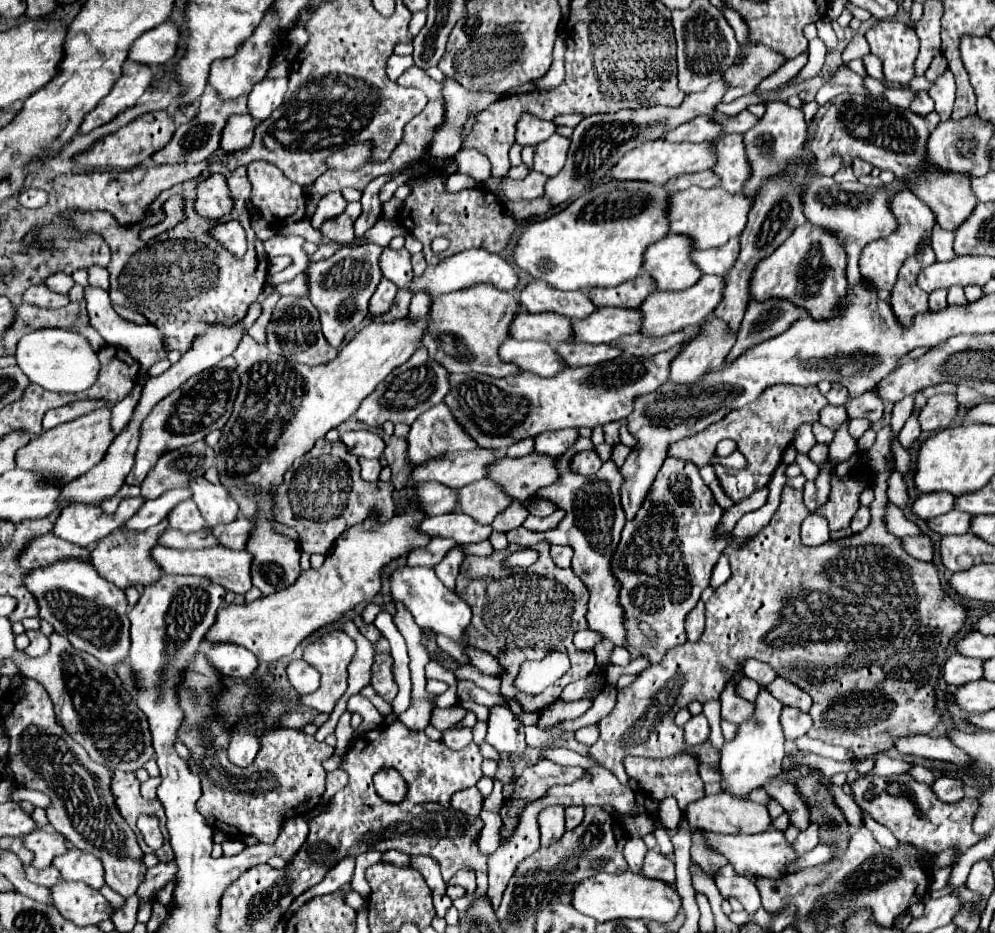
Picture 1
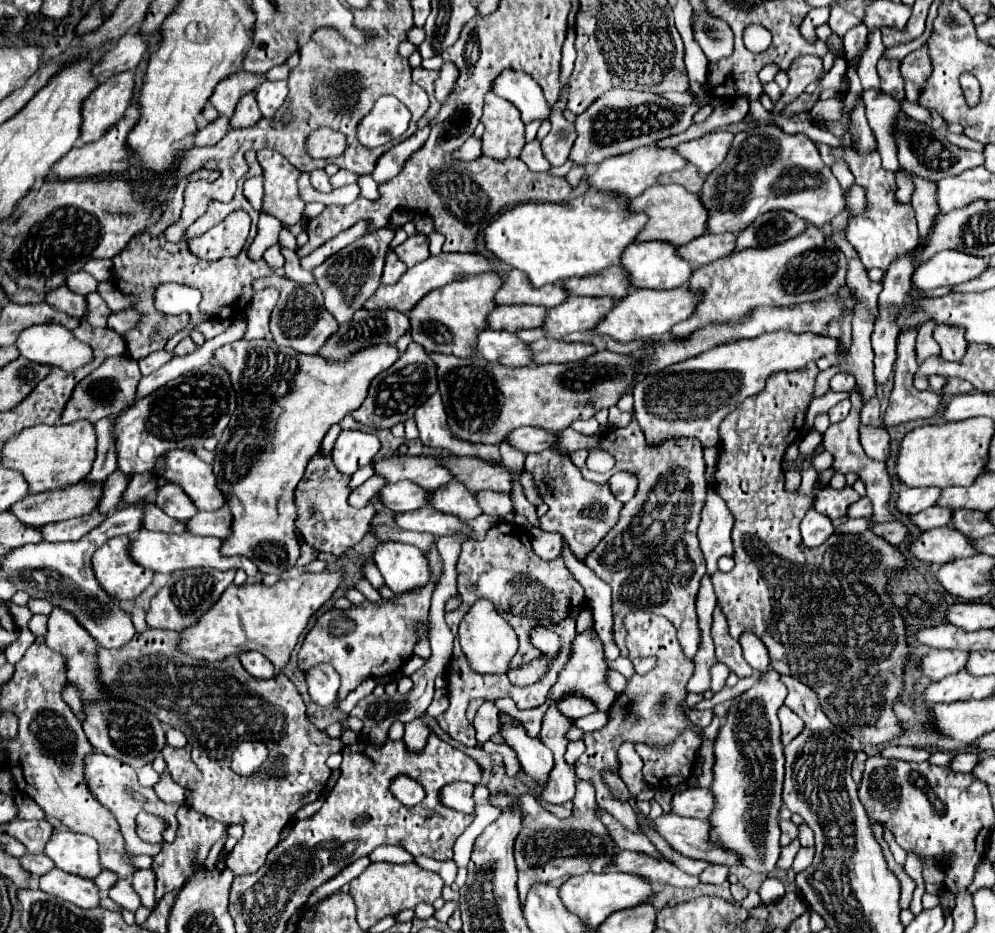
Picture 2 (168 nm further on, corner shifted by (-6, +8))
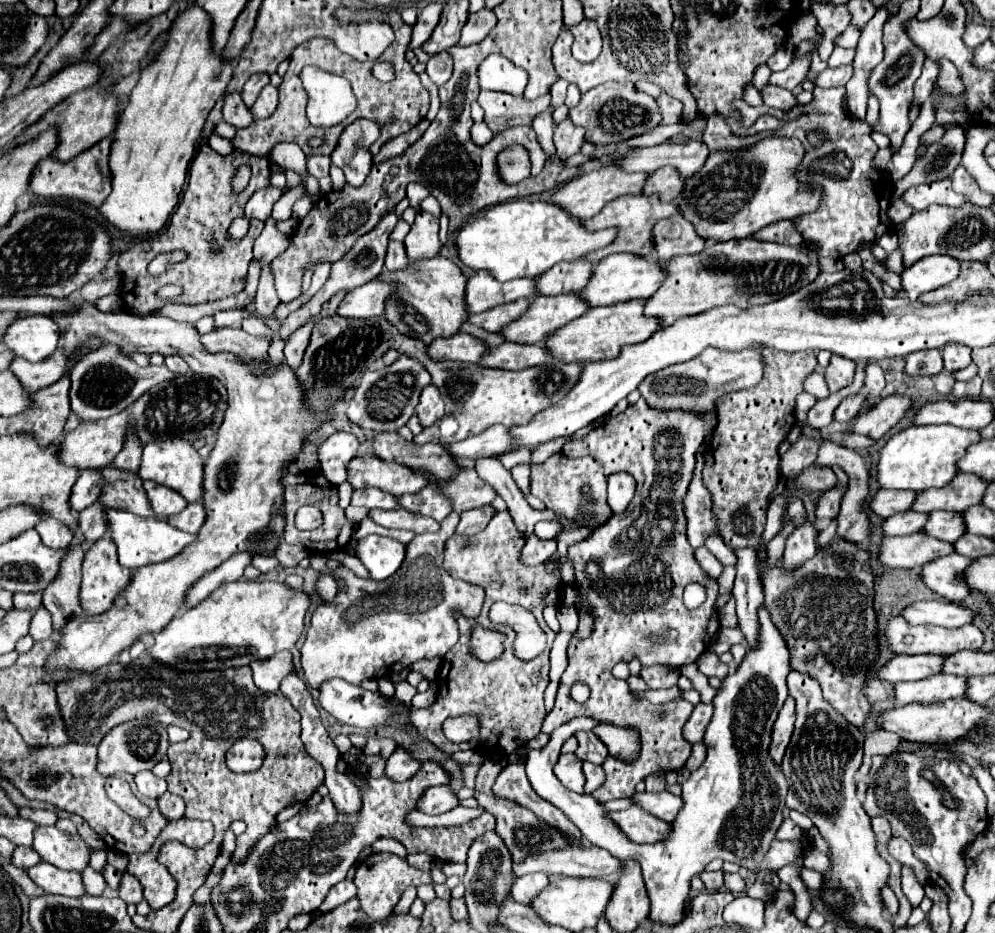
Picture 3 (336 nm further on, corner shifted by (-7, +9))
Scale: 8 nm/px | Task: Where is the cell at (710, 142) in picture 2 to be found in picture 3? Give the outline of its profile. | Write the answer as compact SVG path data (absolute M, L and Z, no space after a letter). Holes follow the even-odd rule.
M690 139L686 143L662 143L656 147L640 147L636 151L630 151L624 159L616 161L628 171L656 171L660 167L672 165L680 169L682 177L692 177L698 173L706 159L710 149L700 139Z

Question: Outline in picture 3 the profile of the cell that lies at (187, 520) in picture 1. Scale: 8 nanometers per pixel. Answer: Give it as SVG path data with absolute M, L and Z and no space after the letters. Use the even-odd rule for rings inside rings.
M144 481L144 489L148 493L152 509L156 509L156 513L160 513L160 517L176 515L188 505L184 501L184 497L180 497L180 493L176 493L174 489L168 489L164 485L158 485L154 481Z

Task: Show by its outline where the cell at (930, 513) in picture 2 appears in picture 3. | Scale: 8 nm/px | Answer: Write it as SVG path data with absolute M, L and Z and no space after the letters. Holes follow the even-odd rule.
M908 511L908 513L898 513L886 519L882 525L884 533L890 535L910 535L916 531L922 531L928 521L928 513L918 513L918 511Z

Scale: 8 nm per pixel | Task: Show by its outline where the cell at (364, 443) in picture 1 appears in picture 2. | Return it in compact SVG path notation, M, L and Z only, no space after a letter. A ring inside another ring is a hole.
M343 430L335 442L331 458L343 474L351 476L355 470L367 466L379 452L381 444L375 434L365 434L359 430Z

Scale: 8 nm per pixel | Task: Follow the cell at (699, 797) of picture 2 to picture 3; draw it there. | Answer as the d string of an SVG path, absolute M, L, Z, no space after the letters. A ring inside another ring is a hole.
M668 791L662 793L634 793L632 799L636 801L636 805L640 805L642 809L646 809L648 813L660 817L662 821L672 823L676 819L676 813L684 807L684 801L680 795L672 795Z

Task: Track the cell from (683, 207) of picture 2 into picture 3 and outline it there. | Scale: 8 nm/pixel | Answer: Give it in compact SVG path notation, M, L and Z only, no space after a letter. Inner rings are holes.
M624 195L612 203L608 203L598 215L594 215L592 219L584 221L586 229L604 229L604 227L618 227L620 233L616 237L616 241L612 245L608 245L608 249L600 249L596 253L588 253L588 259L592 263L598 263L602 257L610 255L610 253L634 253L634 255L642 255L642 257L650 257L656 249L654 249L654 241L652 241L652 229L660 219L678 215L680 209L676 203L666 203L662 201L658 195Z

